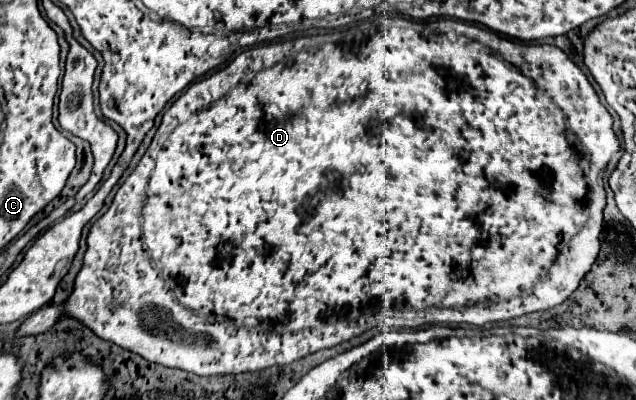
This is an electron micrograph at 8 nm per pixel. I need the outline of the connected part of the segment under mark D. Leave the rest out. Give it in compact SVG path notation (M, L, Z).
M372 17L360 23L354 23L344 29L336 29L332 33L318 33L318 35L304 35L288 41L268 43L252 47L244 53L240 53L234 61L230 61L224 69L202 77L200 81L192 83L188 91L184 91L174 105L164 113L162 123L140 159L138 167L130 173L130 177L122 183L122 187L116 191L116 197L110 205L110 209L92 225L88 233L88 251L84 255L84 265L74 281L74 291L68 297L68 301L62 307L42 307L40 311L32 313L16 331L18 337L28 335L40 335L48 331L54 321L60 317L60 313L68 313L70 317L76 317L84 325L88 325L98 337L112 341L128 351L134 351L142 355L148 361L160 363L164 367L176 367L184 369L202 377L210 375L238 375L238 373L250 373L250 371L262 371L274 365L288 365L292 361L298 361L306 355L312 355L320 349L334 347L338 343L344 343L352 337L358 337L360 333L376 327L382 321L388 321L396 327L416 327L416 325L448 325L456 327L458 324L467 323L474 327L484 327L494 321L506 321L514 319L526 313L534 311L546 311L562 301L566 301L572 291L580 285L582 277L590 271L592 263L598 257L600 251L600 231L602 231L602 211L606 205L606 191L604 191L604 179L602 173L610 161L610 157L620 149L618 139L612 131L612 117L606 111L606 107L600 103L594 87L586 79L586 75L568 59L564 51L560 51L554 45L536 45L536 43L516 43L496 31L490 31L473 23L458 23L456 19L436 19L436 21L414 21L404 17Z

